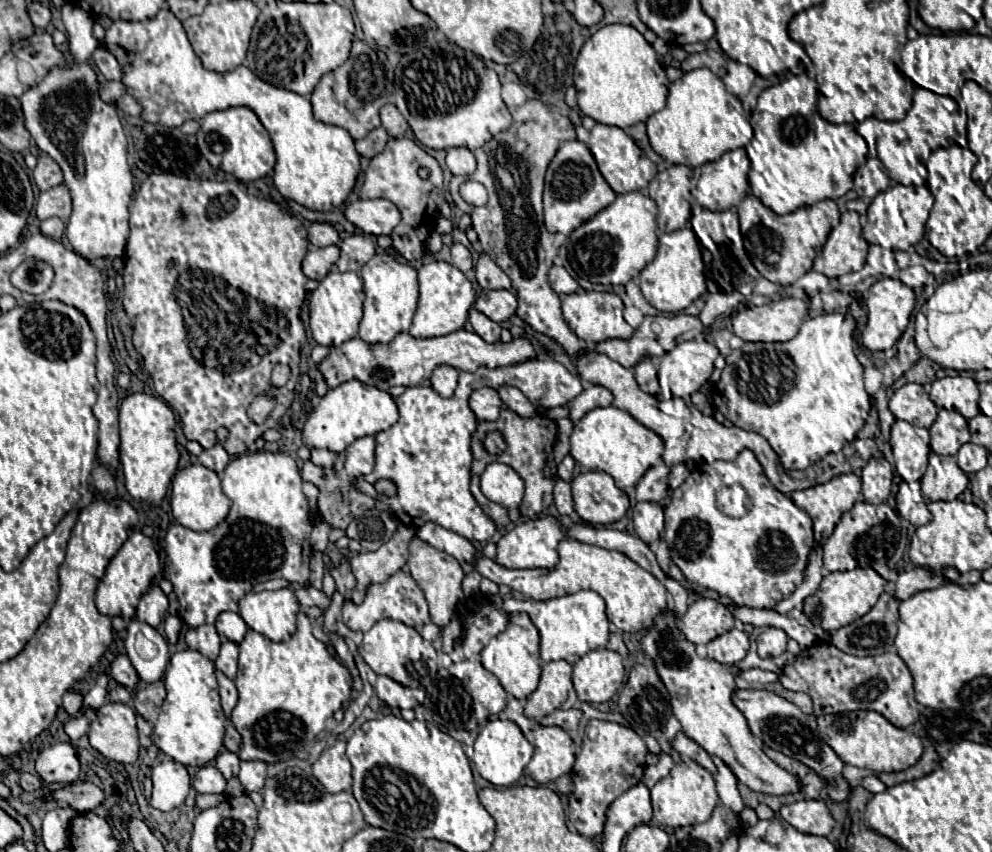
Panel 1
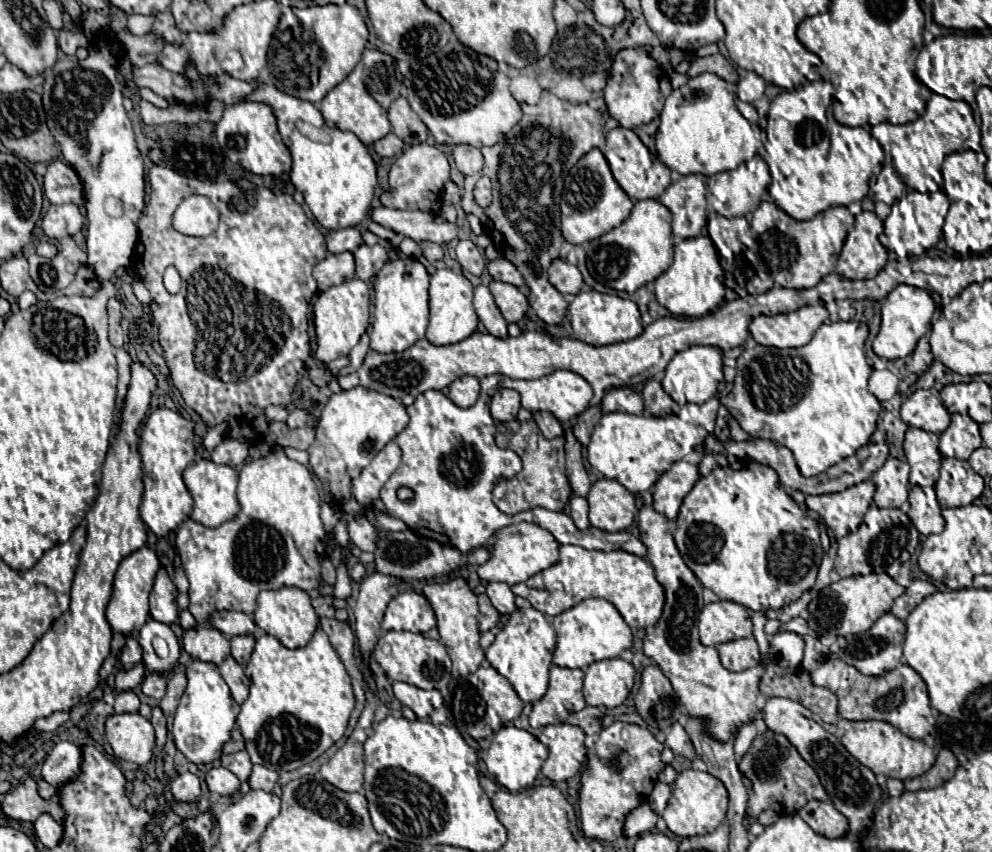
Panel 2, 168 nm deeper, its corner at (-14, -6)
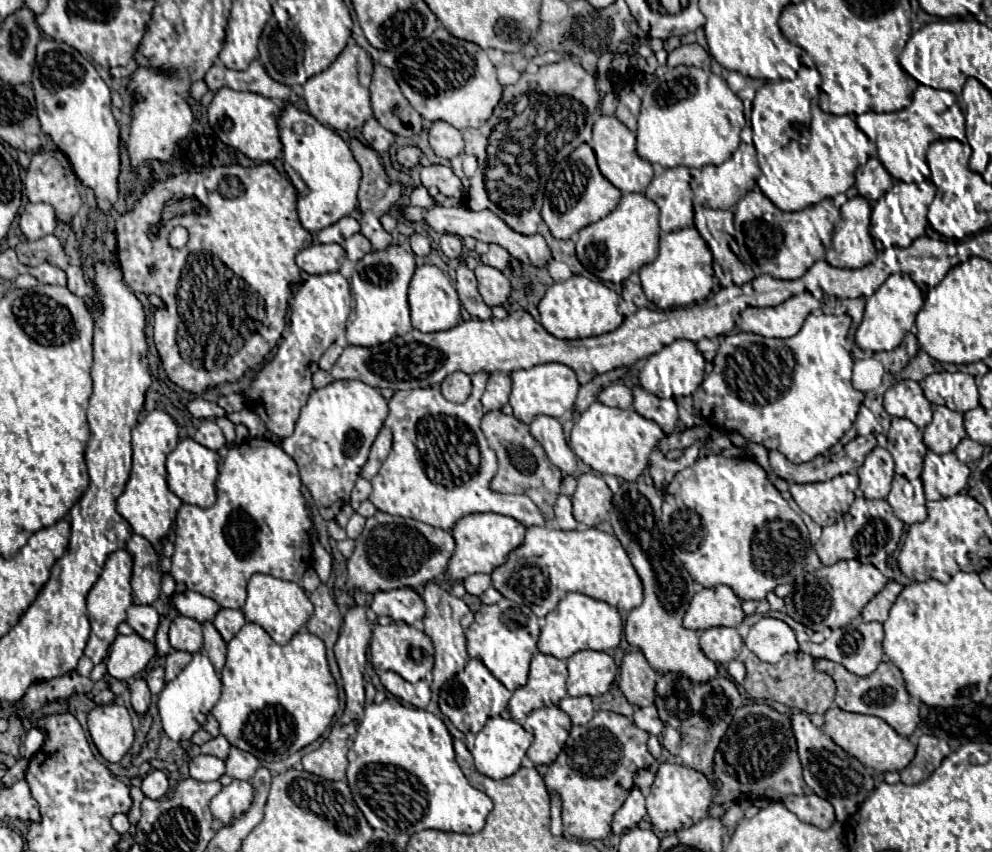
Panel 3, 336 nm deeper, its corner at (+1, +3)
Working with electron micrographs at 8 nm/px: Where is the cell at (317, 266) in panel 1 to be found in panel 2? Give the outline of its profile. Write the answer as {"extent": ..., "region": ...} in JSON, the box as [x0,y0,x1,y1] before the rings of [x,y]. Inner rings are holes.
{"extent":[313,252,355,290],"region":[[[341,252],[341,254],[329,254],[325,260],[315,264],[313,268],[313,278],[319,284],[319,290],[325,290],[329,286],[347,282],[355,278],[355,262],[351,252]]]}

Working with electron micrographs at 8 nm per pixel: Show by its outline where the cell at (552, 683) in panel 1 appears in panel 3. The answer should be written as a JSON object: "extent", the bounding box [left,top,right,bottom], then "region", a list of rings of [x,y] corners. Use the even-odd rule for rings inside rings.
{"extent":[508,653,566,721],"region":[[[536,653],[530,663],[528,683],[514,691],[508,709],[516,721],[528,717],[534,709],[556,705],[566,693],[566,663],[544,653]]]}

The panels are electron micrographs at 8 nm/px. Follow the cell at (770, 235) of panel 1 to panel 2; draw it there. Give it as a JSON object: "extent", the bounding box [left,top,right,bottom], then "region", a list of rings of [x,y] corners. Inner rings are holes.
{"extent":[751,202,855,288],"region":[[[761,202],[753,212],[751,234],[759,244],[759,258],[767,272],[783,288],[813,288],[823,276],[835,270],[848,230],[855,218],[845,206],[837,206],[815,216],[813,220],[799,222],[785,214],[775,202]]]}

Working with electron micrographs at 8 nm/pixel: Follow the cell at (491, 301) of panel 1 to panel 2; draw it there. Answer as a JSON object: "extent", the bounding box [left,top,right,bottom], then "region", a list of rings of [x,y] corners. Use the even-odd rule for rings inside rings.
{"extent":[489,280,529,322],"region":[[[493,280],[489,288],[507,322],[519,322],[525,316],[529,304],[527,304],[527,298],[519,292],[519,288],[505,282],[497,282],[497,280]]]}

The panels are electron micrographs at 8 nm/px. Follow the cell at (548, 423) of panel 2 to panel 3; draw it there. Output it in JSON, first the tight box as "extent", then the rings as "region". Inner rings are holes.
{"extent":[530,415,576,473],"region":[[[538,415],[530,423],[530,433],[540,441],[540,445],[546,449],[548,457],[552,459],[552,463],[556,463],[556,467],[560,467],[562,473],[572,473],[576,469],[574,453],[566,445],[562,425],[554,417]]]}

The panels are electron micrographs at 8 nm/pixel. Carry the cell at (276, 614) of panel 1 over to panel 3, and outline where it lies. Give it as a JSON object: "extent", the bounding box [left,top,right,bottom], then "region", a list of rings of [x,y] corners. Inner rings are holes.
{"extent":[242,573,312,645],"region":[[[258,573],[248,581],[248,597],[242,607],[242,613],[248,621],[258,623],[278,645],[286,645],[292,639],[292,635],[298,633],[298,629],[304,627],[310,619],[312,603],[300,585]]]}

